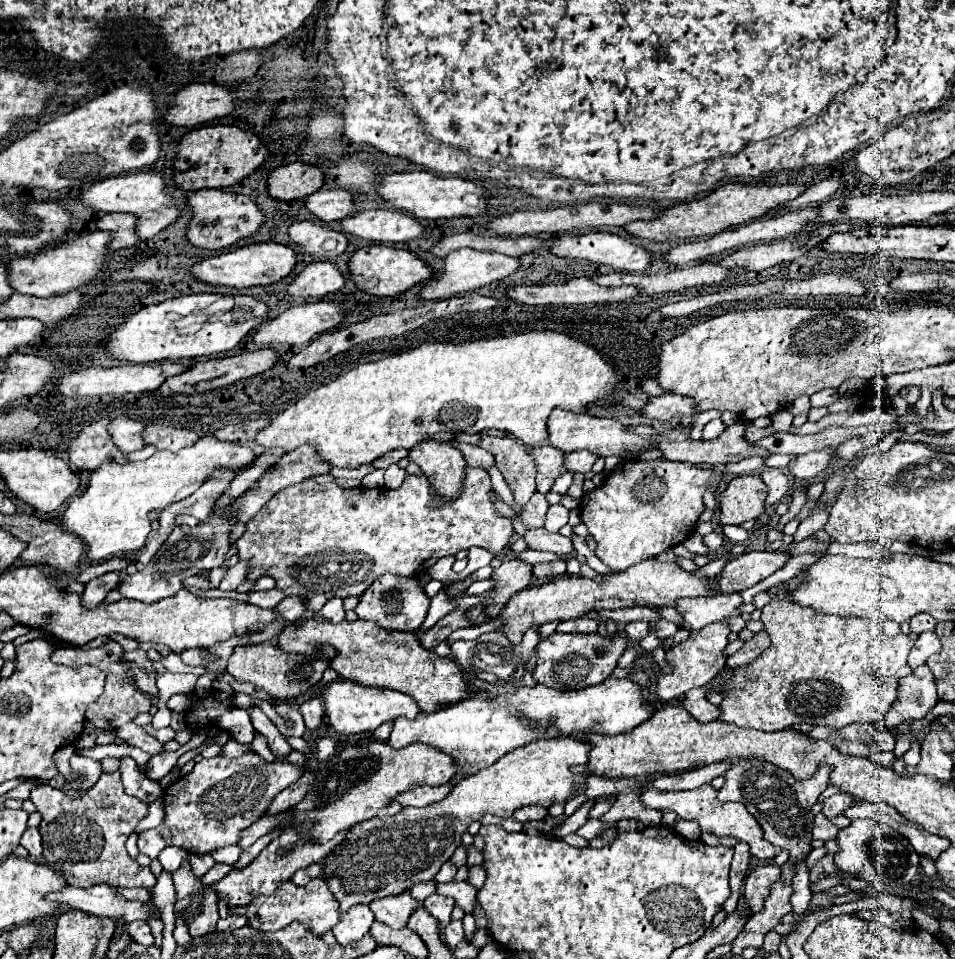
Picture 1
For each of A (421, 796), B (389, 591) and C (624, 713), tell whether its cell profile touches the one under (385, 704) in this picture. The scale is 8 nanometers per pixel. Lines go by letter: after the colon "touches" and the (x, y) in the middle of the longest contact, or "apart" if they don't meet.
A: apart
B: apart
C: touches (407, 717)

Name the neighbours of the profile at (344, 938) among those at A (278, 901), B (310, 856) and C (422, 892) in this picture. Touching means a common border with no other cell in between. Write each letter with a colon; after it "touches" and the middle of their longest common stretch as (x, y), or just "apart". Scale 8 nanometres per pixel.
A: touches (336, 922)
B: apart
C: apart

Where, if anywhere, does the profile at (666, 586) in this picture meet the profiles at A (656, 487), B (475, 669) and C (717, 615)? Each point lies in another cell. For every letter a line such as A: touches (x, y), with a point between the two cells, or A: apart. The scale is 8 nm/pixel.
A: touches (634, 564)
B: touches (521, 635)
C: touches (693, 597)

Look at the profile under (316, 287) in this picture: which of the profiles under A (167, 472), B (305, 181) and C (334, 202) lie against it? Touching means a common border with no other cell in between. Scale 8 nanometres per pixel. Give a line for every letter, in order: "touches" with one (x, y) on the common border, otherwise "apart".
A: apart
B: apart
C: apart

